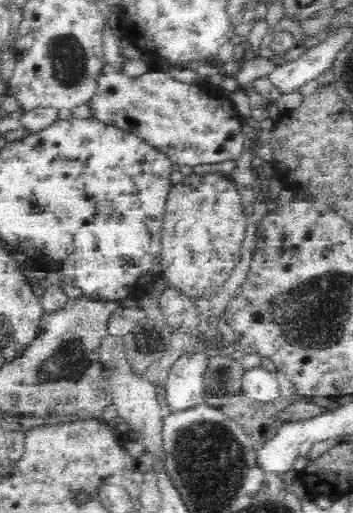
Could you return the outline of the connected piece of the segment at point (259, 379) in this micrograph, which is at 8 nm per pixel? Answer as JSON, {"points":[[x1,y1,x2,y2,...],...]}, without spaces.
{"points":[[261,366,247,370,242,380,242,394,268,404,280,396,280,386,276,382,276,374,263,369]]}

